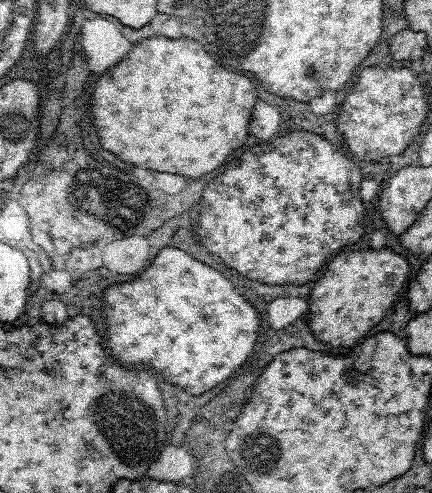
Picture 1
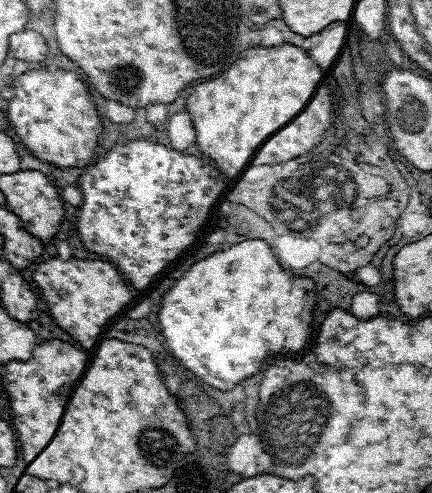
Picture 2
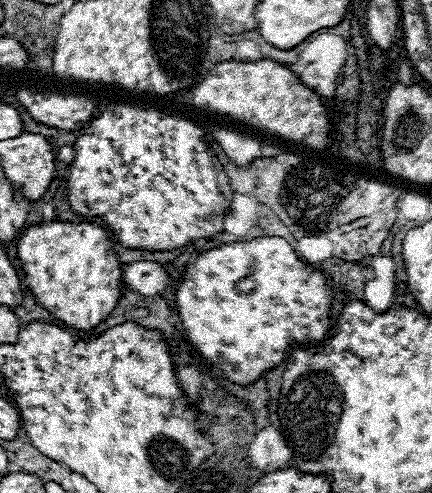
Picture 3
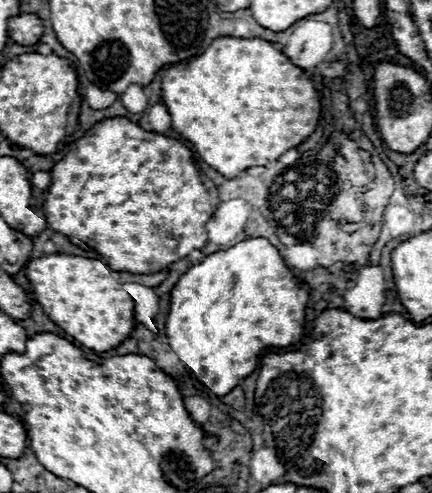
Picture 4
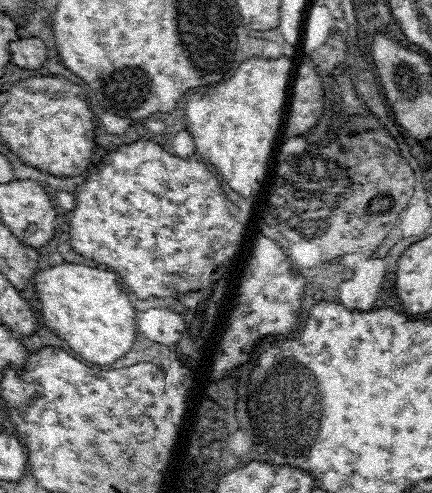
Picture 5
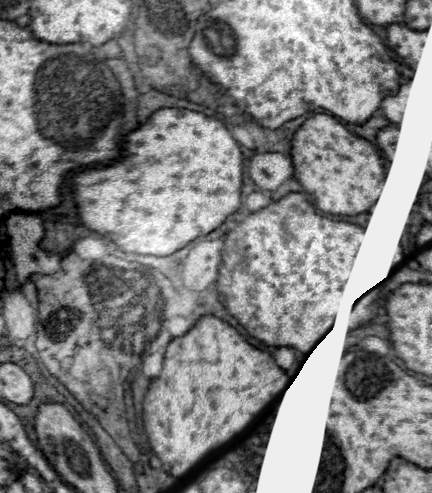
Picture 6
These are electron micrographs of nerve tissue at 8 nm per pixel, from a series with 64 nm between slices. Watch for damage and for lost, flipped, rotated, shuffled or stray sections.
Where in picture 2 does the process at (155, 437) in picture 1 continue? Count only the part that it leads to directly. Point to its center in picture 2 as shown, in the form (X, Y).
(380, 410)

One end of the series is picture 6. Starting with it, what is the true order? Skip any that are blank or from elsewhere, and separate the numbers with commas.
6, 5, 4, 3, 2, 1

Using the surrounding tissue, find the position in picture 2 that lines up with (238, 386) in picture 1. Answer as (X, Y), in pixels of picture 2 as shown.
(181, 378)

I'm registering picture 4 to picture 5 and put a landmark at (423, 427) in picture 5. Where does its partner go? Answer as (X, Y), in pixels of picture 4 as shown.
(414, 430)

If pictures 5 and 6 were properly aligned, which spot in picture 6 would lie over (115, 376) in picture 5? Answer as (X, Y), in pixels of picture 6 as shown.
(301, 107)

